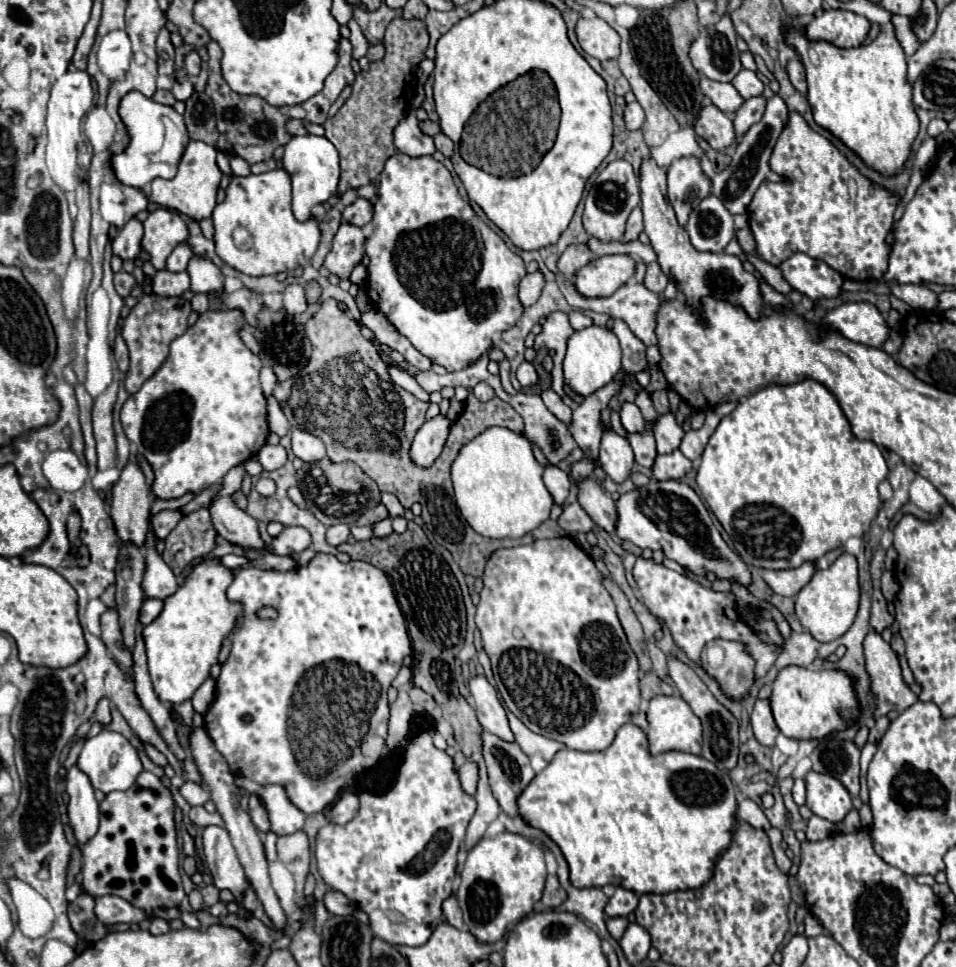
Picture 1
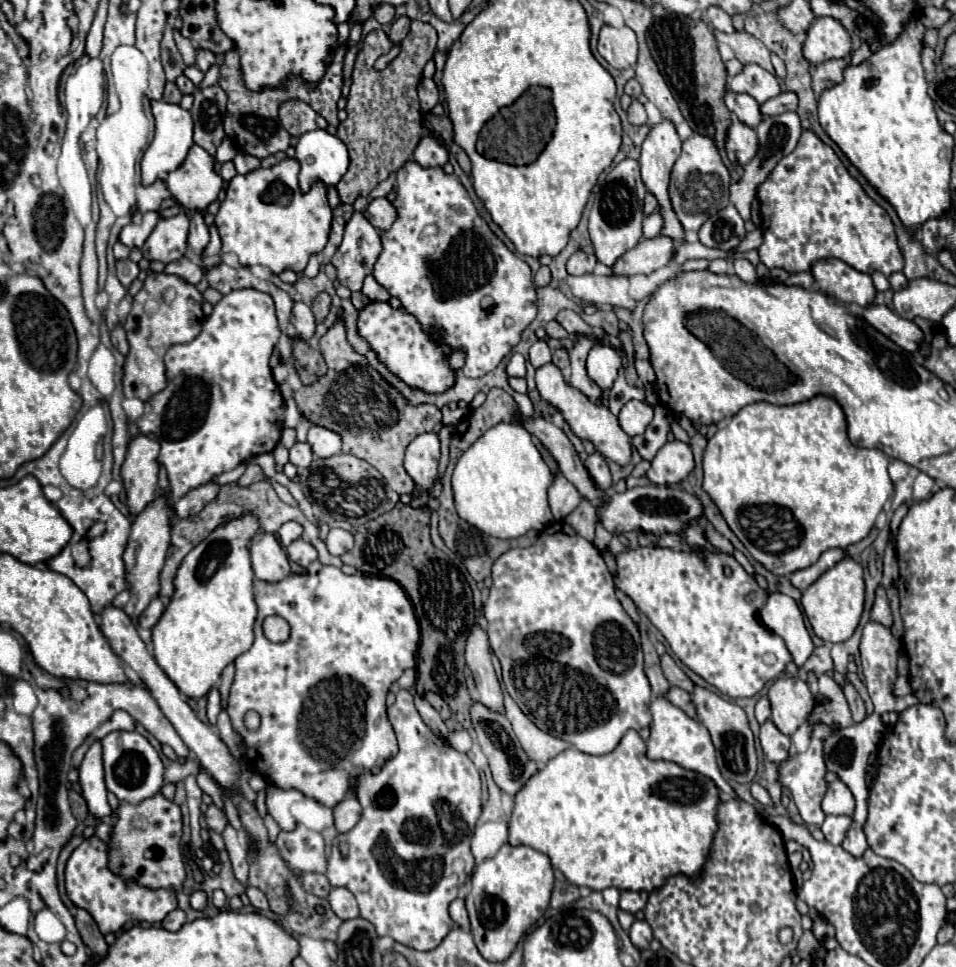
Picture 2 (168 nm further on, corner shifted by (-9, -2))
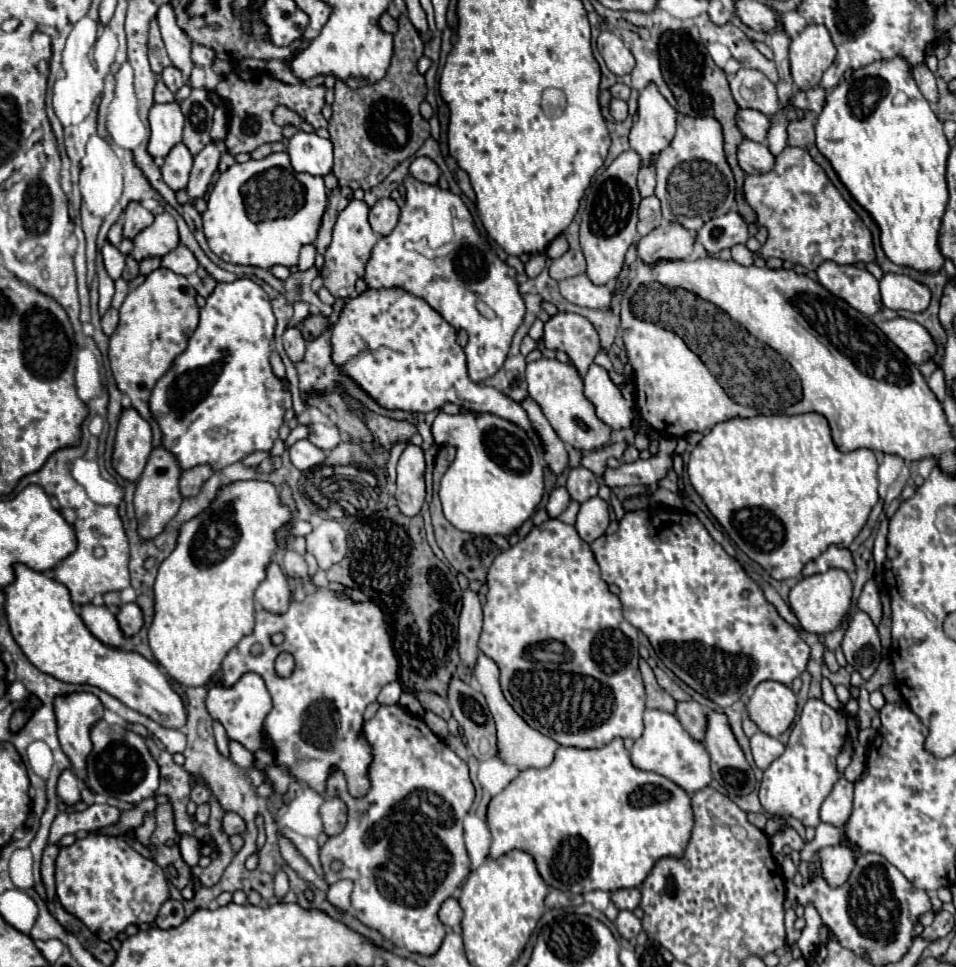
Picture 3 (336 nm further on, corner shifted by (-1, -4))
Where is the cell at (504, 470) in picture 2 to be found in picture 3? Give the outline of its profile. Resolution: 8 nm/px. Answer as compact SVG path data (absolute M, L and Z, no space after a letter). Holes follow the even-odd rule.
M439 412L433 422L433 438L437 446L451 444L457 448L455 460L441 478L441 488L439 488L443 514L457 530L481 534L481 536L495 536L495 534L509 536L519 526L523 526L527 520L533 518L543 498L543 466L541 466L539 450L519 426L493 414L481 414L479 418L475 418L473 412L457 414L457 416Z

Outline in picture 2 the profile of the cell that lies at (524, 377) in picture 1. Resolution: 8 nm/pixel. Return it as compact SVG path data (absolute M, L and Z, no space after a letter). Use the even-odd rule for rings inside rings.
M545 364L545 366L537 368L535 382L537 382L537 390L539 390L541 398L563 414L563 418L567 420L571 432L577 438L593 442L597 452L601 452L605 458L609 458L609 460L613 460L613 462L617 462L621 466L631 460L631 438L619 428L617 416L613 416L607 406L591 402L583 392L579 392L577 388L567 384L561 370L555 364Z

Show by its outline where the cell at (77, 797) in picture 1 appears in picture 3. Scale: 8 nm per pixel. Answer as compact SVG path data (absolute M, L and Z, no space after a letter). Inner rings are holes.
M87 692L55 698L59 742L71 760L75 776L81 780L85 780L85 758L93 750L91 728L93 722L101 722L103 712L105 708L99 698Z

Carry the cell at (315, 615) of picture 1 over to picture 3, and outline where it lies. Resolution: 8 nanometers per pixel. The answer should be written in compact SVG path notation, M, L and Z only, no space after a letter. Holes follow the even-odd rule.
M315 586L315 590L305 596L305 600L289 600L289 610L285 614L269 614L269 610L257 610L253 632L225 656L221 672L225 688L235 686L235 682L247 672L255 672L265 680L273 698L273 710L263 722L263 736L275 750L275 764L283 766L293 780L305 782L311 790L325 796L327 778L333 768L337 768L345 774L355 798L363 798L369 792L369 766L373 762L373 748L363 734L363 712L371 702L377 700L377 694L385 684L399 678L399 662L393 652L389 622L377 602L353 602L343 590ZM273 632L281 632L285 636L281 646L271 644L269 636ZM253 644L261 644L263 652L259 656L251 654ZM279 652L289 652L295 660L293 674L287 678L281 678L275 672L275 658Z

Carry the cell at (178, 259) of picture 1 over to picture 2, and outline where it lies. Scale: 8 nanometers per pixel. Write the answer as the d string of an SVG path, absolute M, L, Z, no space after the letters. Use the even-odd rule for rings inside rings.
M195 210L191 214L191 226L189 226L189 248L195 254L201 254L205 250L205 246L209 244L209 228L203 220L205 210Z

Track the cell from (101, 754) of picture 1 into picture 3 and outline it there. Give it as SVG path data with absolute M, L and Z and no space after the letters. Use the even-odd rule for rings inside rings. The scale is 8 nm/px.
M99 722L91 730L91 742L93 750L87 758L87 786L93 792L129 804L141 804L143 800L155 796L161 778L159 766L149 754L149 748L139 734L129 732L123 726Z

